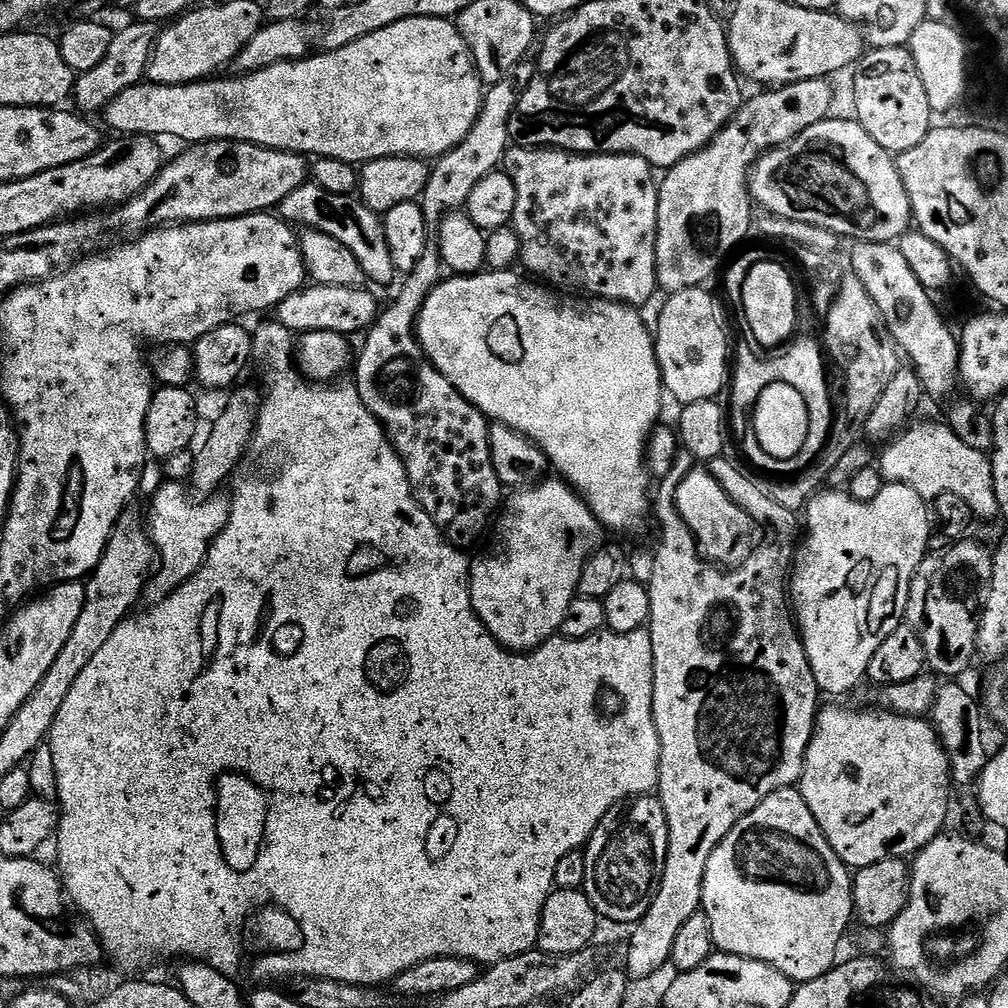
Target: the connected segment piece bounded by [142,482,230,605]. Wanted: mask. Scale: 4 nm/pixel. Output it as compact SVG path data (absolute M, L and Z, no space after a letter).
M164 482L161 485L152 496L152 509L148 512L148 520L146 516L146 531L152 537L152 547L156 549L158 561L148 579L144 581L142 596L143 599L148 599L149 605L167 598L174 589L182 587L199 570L208 554L209 545L228 521L230 507L229 501L225 497L223 500L223 495L220 494L197 499L195 504L183 483Z

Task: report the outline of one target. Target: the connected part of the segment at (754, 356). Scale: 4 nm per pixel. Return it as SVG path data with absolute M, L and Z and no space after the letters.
M797 335L783 350L769 355L772 356L769 360L763 360L760 354L748 346L737 347L734 352L734 360L742 360L742 356L750 354L750 378L760 378L761 390L766 390L766 386L771 384L794 386L794 390L798 390L798 394L802 394L802 402L806 402L808 433L806 434L804 451L794 458L786 458L785 460L767 458L763 461L765 470L777 472L780 475L777 477L780 478L787 477L789 474L803 473L807 469L804 467L823 450L824 443L827 442L828 435L832 432L832 392L828 389L828 376L824 373L826 356L822 351L821 341L817 337L815 340L812 336L799 336Z

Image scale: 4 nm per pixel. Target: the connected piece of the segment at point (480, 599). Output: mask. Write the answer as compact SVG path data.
M559 478L548 479L513 491L509 495L512 497L503 501L498 516L500 528L504 531L500 544L494 545L492 552L485 556L473 559L470 564L468 589L474 610L489 634L509 652L530 652L559 633L562 617L572 599L578 595L582 566L601 543L602 525L588 509L583 496Z

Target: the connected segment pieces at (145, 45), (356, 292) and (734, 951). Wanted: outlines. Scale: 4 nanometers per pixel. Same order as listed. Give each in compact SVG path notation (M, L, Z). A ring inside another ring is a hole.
M131 22L121 32L117 31L110 42L110 48L106 50L106 56L94 66L92 70L79 73L74 80L75 107L81 113L99 113L107 107L107 104L120 94L122 90L133 88L135 84L145 79L147 62L152 56L152 47L156 44L158 35L157 25L143 22Z
M309 283L300 288L294 294L282 298L282 302L274 309L275 323L286 326L286 330L293 334L303 334L305 332L337 332L349 338L355 337L355 332L359 334L367 333L368 329L376 322L378 307L376 308L376 296L372 292L367 292L367 287L361 286L351 288L350 286L326 286L325 284Z
M793 786L791 788L783 788L777 792L772 792L769 796L757 806L753 812L742 817L737 824L732 827L730 834L726 834L726 838L722 838L722 842L710 854L710 858L706 862L706 874L704 875L704 899L702 901L702 911L710 918L710 930L712 931L712 943L721 952L728 952L732 956L741 956L742 958L750 958L758 962L766 962L770 966L774 966L778 970L782 970L782 974L786 974L786 978L790 978L795 982L799 976L809 976L811 980L814 978L822 978L822 974L829 972L837 963L836 951L840 948L840 939L844 936L844 931L848 928L848 923L853 923L854 913L852 911L852 881L854 879L853 873L850 871L848 865L843 864L838 858L836 851L830 846L828 839L822 834L822 830L818 826L818 822L814 818L814 814L810 814L810 806L806 806L806 802L802 798L799 787Z

